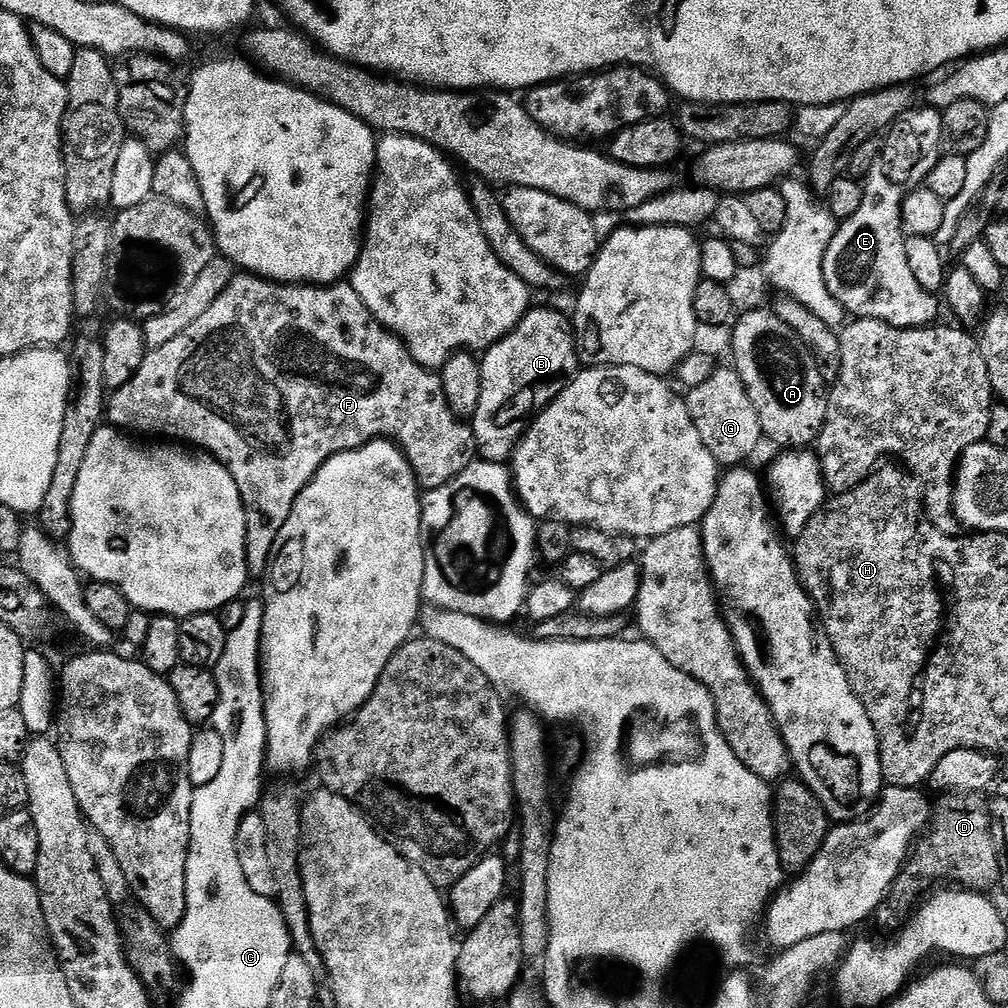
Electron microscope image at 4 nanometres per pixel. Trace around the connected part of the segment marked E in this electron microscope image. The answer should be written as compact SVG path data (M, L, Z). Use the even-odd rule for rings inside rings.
M927 106L913 107L911 112L899 116L883 137L880 157L874 163L868 178L863 181L862 207L858 209L858 214L854 214L854 218L843 221L837 227L836 234L824 255L824 281L830 294L844 307L849 317L886 322L892 328L926 328L937 323L936 315L940 312L940 306L942 308L941 301L933 293L918 286L918 281L914 279L914 274L906 262L906 233L902 222L902 206L904 199L927 181L930 170L938 166L942 155L943 116L941 109Z

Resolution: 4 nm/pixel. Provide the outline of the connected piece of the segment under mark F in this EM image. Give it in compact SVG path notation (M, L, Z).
M237 274L232 277L230 286L222 290L218 302L194 322L178 338L166 342L166 346L153 348L148 357L142 362L138 374L126 386L115 389L111 393L106 405L106 420L111 427L123 430L128 434L141 432L144 438L163 438L168 442L183 442L196 450L203 450L215 458L219 464L226 466L234 478L234 482L240 491L240 497L244 503L246 514L246 562L248 571L253 577L263 577L267 573L273 555L278 547L276 539L290 514L294 510L294 502L302 490L318 474L320 467L326 463L331 456L337 456L339 452L349 452L355 448L366 446L372 440L391 438L404 452L404 457L410 462L410 466L416 475L416 483L421 489L431 490L441 488L449 484L466 466L477 459L477 446L475 434L472 432L471 423L465 422L450 410L446 402L446 390L442 390L439 371L431 368L423 368L419 362L410 354L405 346L394 333L383 328L370 314L366 302L358 298L358 290L352 288L351 283L341 282L327 286L315 284L278 284L274 280L265 280L263 276L251 274Z

